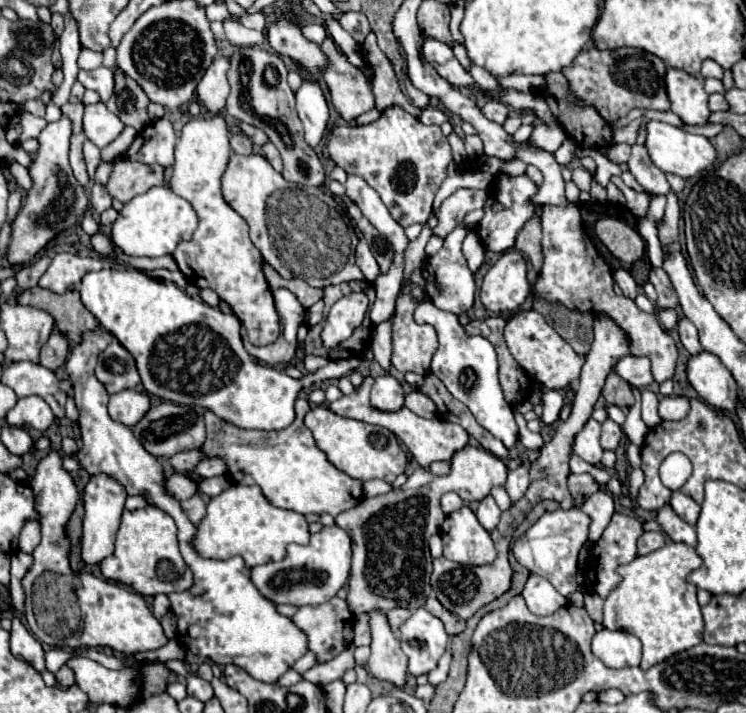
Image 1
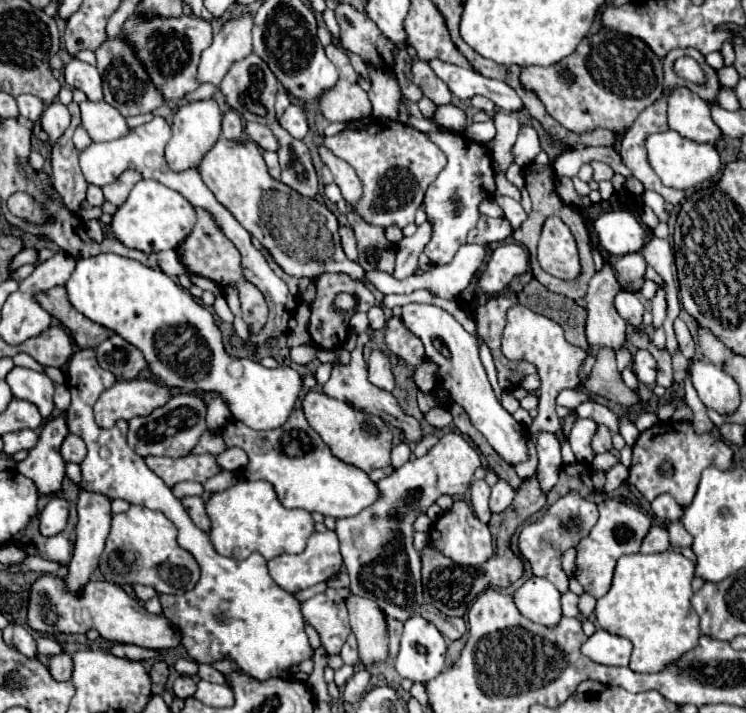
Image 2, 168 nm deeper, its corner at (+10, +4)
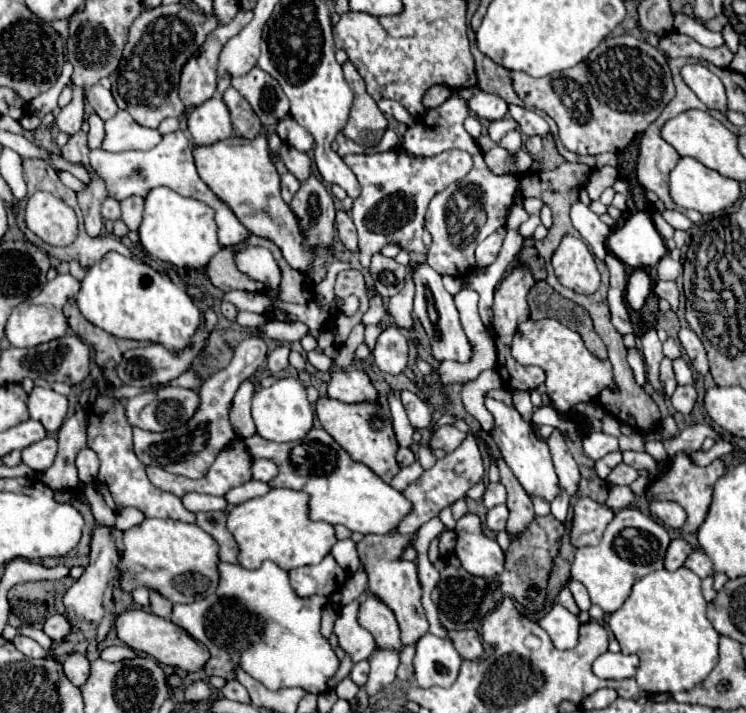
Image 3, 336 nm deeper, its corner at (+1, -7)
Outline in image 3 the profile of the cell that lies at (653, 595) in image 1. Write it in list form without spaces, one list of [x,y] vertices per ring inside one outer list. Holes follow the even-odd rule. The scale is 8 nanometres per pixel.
[[[679,568],[675,572],[661,570],[651,572],[643,580],[633,586],[629,600],[611,614],[609,628],[615,634],[617,642],[621,644],[623,652],[637,654],[641,664],[637,668],[635,680],[643,692],[649,694],[663,694],[663,692],[687,692],[693,690],[699,682],[703,682],[709,672],[717,666],[719,660],[719,634],[713,624],[705,616],[707,604],[701,592],[701,578],[689,568]]]

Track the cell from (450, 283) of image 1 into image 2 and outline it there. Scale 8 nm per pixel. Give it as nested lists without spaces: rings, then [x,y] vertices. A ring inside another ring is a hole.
[[[442,131],[442,133],[428,133],[428,137],[446,153],[446,167],[438,175],[438,179],[428,187],[428,193],[424,197],[424,207],[428,213],[428,219],[432,223],[432,239],[426,245],[424,253],[432,261],[432,265],[448,265],[458,247],[466,243],[468,231],[476,225],[480,213],[478,213],[478,203],[488,195],[494,193],[494,169],[490,161],[490,153],[484,145],[470,141],[468,137],[452,131]]]

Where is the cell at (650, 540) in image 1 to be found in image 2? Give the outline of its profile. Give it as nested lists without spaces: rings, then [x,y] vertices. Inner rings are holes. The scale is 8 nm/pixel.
[[[650,527],[646,537],[642,539],[640,553],[660,553],[670,547],[668,541],[668,531],[664,527]]]

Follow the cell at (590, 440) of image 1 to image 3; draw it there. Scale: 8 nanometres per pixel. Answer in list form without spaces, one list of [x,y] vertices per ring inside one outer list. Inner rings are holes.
[[[589,432],[583,438],[583,448],[585,448],[585,454],[589,458],[599,460],[609,452],[617,452],[619,442],[617,442],[615,436],[609,436],[609,434],[603,434],[603,432]]]

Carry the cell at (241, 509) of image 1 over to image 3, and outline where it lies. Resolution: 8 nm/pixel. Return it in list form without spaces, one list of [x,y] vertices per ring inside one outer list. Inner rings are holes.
[[[273,488],[265,496],[247,500],[239,506],[235,506],[229,516],[227,516],[227,530],[235,536],[239,544],[239,564],[247,570],[259,568],[265,560],[275,562],[283,570],[293,570],[299,566],[309,566],[309,564],[319,564],[333,544],[337,542],[335,538],[335,528],[327,522],[313,522],[309,518],[309,494],[303,490],[291,490],[291,488]]]

